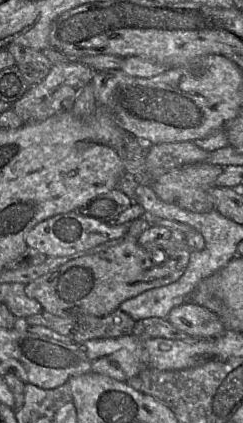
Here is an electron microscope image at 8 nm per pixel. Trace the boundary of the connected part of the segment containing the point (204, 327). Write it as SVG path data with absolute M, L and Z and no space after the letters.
M193 302L174 307L167 319L175 328L195 338L214 338L226 330L216 313Z

